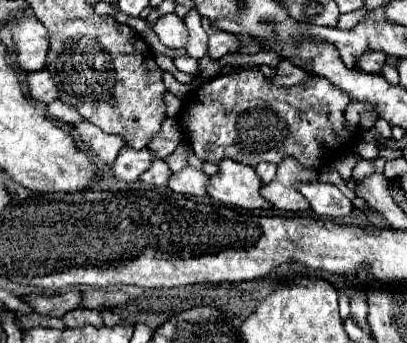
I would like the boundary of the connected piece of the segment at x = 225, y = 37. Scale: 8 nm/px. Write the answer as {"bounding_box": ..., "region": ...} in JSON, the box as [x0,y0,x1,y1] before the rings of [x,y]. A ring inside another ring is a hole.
{"bounding_box":[202,18,240,60],"region":[[[206,18],[202,20],[202,24],[204,24],[204,30],[206,30],[208,36],[210,36],[210,40],[208,40],[208,46],[210,46],[208,56],[210,56],[210,58],[218,60],[220,56],[224,56],[224,54],[228,54],[228,52],[236,52],[236,50],[240,48],[240,42],[238,42],[238,38],[236,38],[234,34],[222,32],[222,30],[214,28],[214,24],[212,24],[210,20],[206,20]]]}

